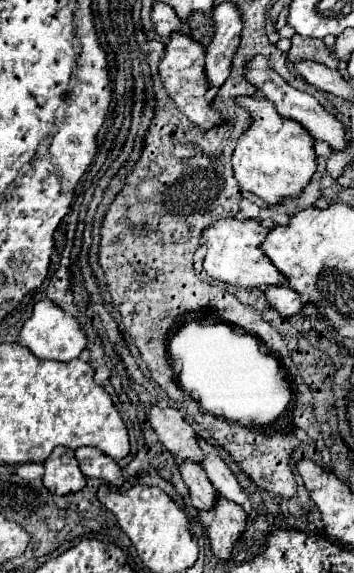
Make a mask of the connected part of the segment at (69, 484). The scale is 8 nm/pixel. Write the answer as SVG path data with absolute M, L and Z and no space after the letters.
M62 446L54 448L50 458L44 462L44 468L44 486L58 496L74 494L86 486L86 478L82 478L72 450L66 450Z

